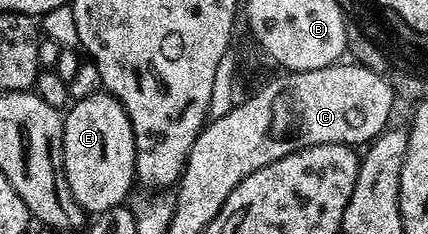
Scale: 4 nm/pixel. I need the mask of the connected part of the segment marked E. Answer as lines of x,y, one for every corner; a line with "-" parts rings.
97,92
73,101
63,120
64,175
76,202
92,216
121,205
136,178
136,145
126,108
113,94

